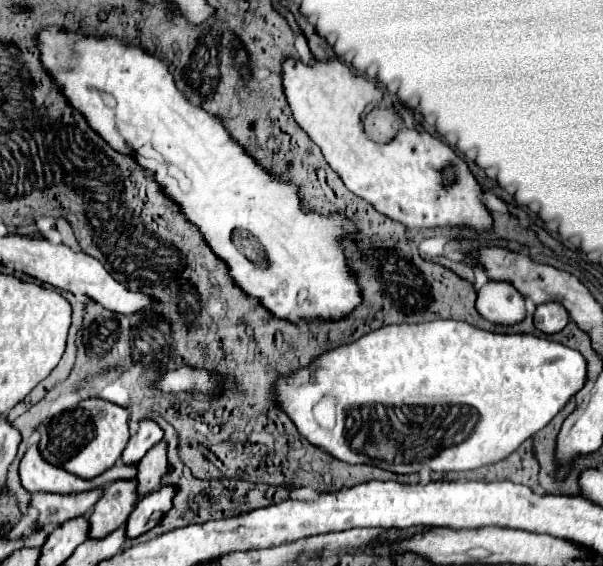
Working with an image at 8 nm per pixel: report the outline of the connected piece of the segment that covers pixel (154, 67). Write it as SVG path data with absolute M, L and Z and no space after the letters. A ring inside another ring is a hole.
M44 29L42 63L50 73L54 73L54 77L58 77L58 81L62 81L62 89L66 89L70 103L86 113L86 121L94 125L94 131L100 133L112 149L138 157L138 163L148 169L156 181L162 181L162 187L168 189L166 195L182 205L182 211L186 211L190 221L200 225L206 243L230 265L230 275L238 285L242 285L242 289L252 297L256 295L262 299L262 305L266 305L270 313L304 323L316 317L342 319L360 305L358 285L346 265L340 245L340 239L348 237L348 231L354 229L352 221L346 221L342 215L318 215L302 209L296 187L272 177L272 173L256 165L256 161L246 155L236 141L232 141L218 117L210 117L204 109L190 105L182 93L178 93L174 79L162 61L114 37L78 37L60 29ZM72 53L78 53L76 63L66 65L72 59ZM234 229L246 229L258 239L268 255L266 265L252 263L234 247Z

